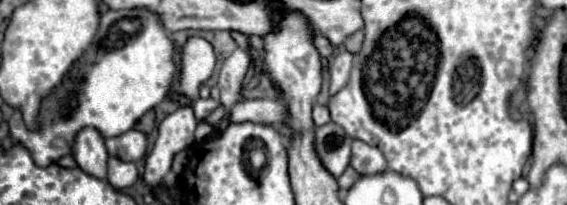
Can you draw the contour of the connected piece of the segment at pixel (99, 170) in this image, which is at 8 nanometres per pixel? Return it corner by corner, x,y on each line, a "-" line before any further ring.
81,128
75,136
73,158
77,166
91,176
105,178
107,174
107,148
105,140
95,128

